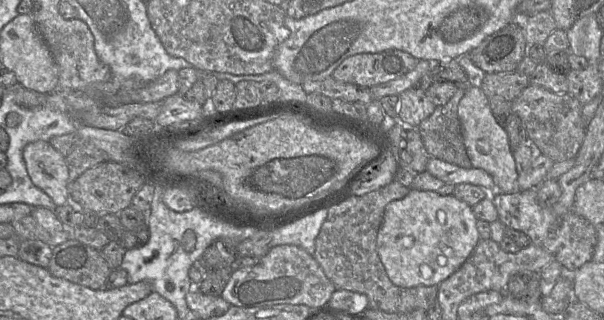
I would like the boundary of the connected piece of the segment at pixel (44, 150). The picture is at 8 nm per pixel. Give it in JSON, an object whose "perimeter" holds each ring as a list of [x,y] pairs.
{"perimeter":[[[38,140],[23,149],[23,159],[33,184],[61,206],[69,202],[68,167],[64,156],[48,141]]]}

